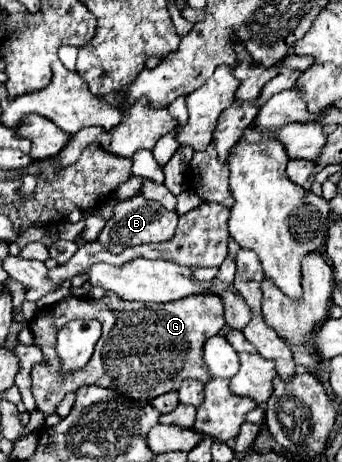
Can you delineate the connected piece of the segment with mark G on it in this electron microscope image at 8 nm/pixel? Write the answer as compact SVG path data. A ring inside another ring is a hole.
M107 292L101 300L71 296L53 306L47 306L39 310L29 324L35 342L41 346L47 360L45 364L35 364L31 372L31 392L35 396L37 410L45 416L55 414L57 404L69 392L75 392L85 384L115 390L133 400L151 402L165 392L177 390L183 378L197 378L207 382L211 376L201 358L203 340L215 336L223 326L223 304L215 294L193 294L167 304L139 304L119 298L115 292ZM73 318L99 320L103 334L85 372L75 372L67 380L59 380L55 374L55 334Z

